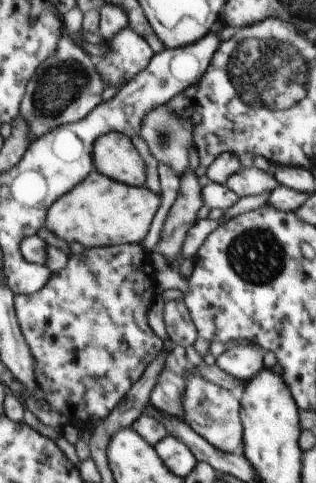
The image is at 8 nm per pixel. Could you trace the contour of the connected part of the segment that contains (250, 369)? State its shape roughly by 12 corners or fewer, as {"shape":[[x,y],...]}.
{"shape":[[248,343],[217,356],[215,365],[236,380],[251,379],[263,351]]}

